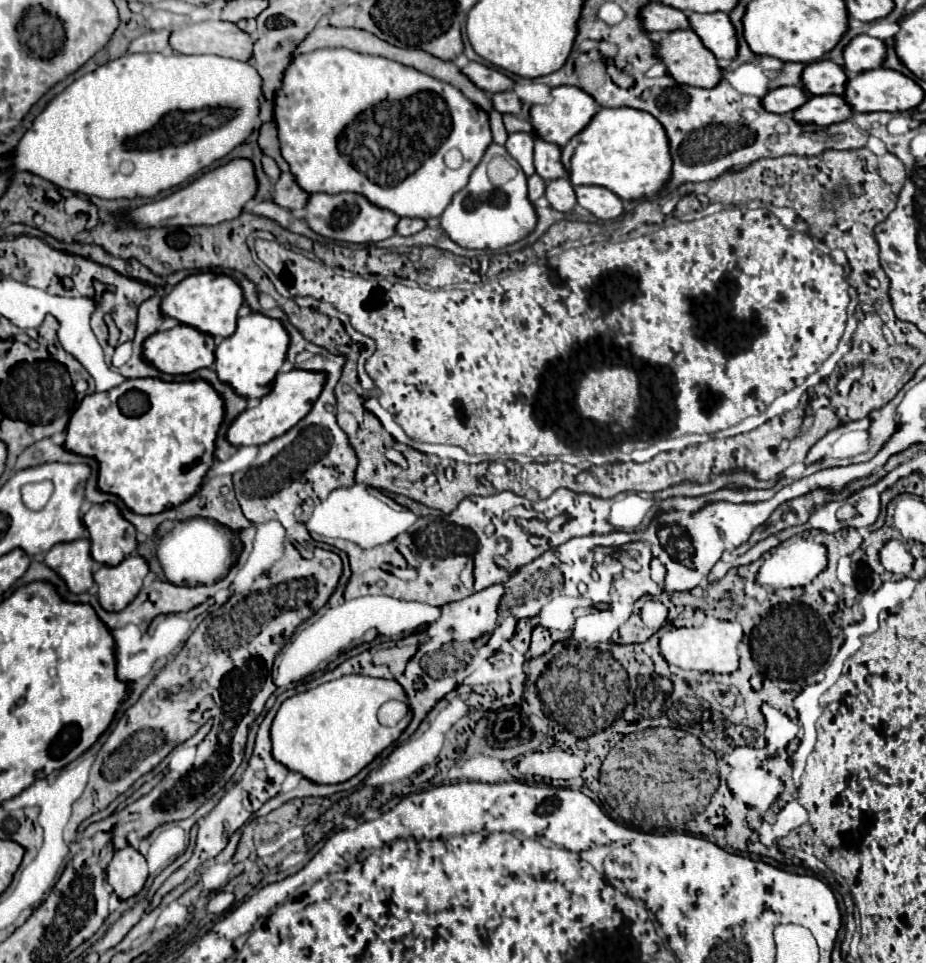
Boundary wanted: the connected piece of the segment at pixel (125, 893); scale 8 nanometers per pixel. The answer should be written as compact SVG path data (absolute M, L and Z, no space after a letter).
M127 846L125 850L117 850L107 868L107 882L113 886L119 900L127 900L141 892L147 880L147 862L143 854L135 848Z

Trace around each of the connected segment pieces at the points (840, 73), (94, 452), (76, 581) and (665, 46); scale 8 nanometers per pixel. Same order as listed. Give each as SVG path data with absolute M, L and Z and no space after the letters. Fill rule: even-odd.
M819 60L807 64L803 70L803 86L809 94L843 94L847 84L847 72L843 66L831 60Z
M131 378L107 392L95 392L83 398L81 406L69 420L65 448L69 452L97 458L99 462L99 488L103 492L117 494L137 514L157 514L169 508L177 508L191 496L195 496L215 462L215 440L225 416L225 402L221 394L207 380L165 382L161 378ZM127 388L139 388L147 392L151 400L149 412L139 420L127 420L119 412L117 400Z
M89 538L55 544L45 554L45 564L53 568L69 586L71 592L81 594L93 586L93 564Z
M690 28L669 32L667 38L657 42L657 56L667 64L667 72L679 84L689 84L689 86L699 86L699 88L715 88L723 78L723 70L715 58L715 54L703 46L701 38Z

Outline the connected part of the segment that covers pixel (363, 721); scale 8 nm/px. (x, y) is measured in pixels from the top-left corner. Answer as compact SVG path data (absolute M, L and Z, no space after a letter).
M349 674L287 698L271 726L273 758L317 784L339 784L359 774L407 728L411 716L387 728L377 722L377 710L387 700L407 702L397 680Z

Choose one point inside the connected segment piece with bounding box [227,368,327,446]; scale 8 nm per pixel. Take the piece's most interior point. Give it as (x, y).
(293, 394)

